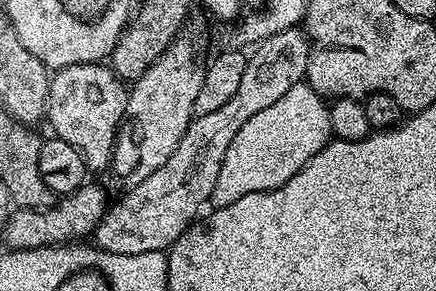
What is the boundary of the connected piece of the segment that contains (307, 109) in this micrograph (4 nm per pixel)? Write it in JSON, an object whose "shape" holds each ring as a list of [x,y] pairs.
{"shape":[[[302,81],[279,101],[274,101],[274,105],[254,113],[254,117],[238,129],[238,137],[234,137],[230,149],[226,149],[211,202],[216,207],[225,207],[238,201],[238,197],[246,197],[246,193],[273,191],[286,185],[286,181],[333,138],[328,108],[329,104],[319,93]]]}

